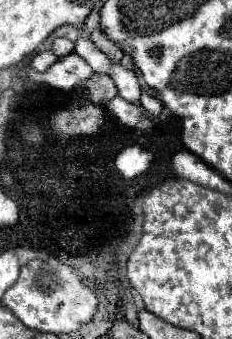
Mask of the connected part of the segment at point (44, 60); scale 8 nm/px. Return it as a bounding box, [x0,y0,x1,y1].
[32,50,58,72]

